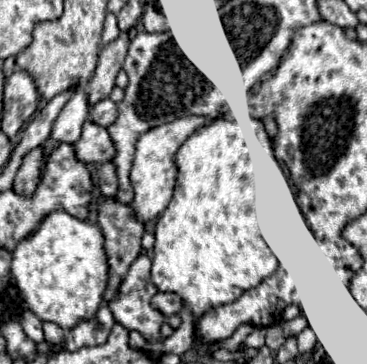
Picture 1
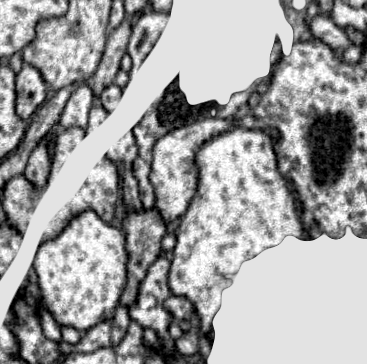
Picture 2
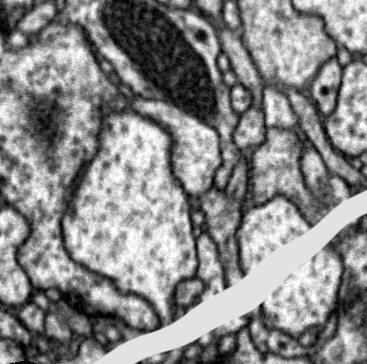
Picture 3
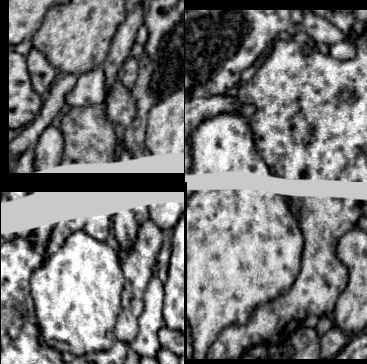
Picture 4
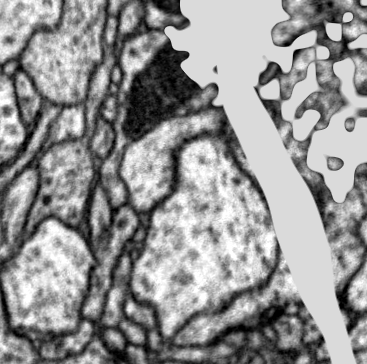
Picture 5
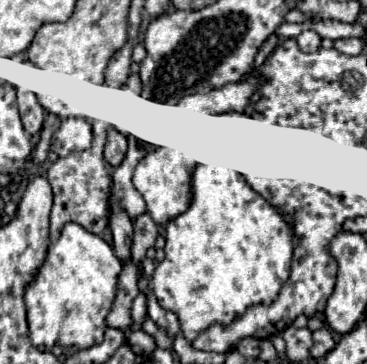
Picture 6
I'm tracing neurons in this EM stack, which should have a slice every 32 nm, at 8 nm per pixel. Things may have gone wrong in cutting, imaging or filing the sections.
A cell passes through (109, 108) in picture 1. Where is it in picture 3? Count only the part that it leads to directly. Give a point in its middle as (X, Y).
(240, 99)

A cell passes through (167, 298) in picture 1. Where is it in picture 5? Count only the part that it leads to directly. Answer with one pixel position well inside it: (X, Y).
(142, 313)

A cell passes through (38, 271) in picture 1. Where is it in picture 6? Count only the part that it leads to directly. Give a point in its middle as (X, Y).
(68, 300)

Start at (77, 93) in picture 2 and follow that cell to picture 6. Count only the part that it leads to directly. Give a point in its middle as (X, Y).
(75, 135)

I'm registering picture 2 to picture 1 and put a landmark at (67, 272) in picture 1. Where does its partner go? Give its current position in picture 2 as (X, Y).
(88, 271)

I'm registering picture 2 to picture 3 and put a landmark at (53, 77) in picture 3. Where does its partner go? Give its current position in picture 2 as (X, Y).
(316, 97)

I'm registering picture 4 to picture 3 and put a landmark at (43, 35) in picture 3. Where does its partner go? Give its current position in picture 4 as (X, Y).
(314, 43)

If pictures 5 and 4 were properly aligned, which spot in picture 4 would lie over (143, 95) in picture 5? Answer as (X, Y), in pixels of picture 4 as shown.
(169, 57)

